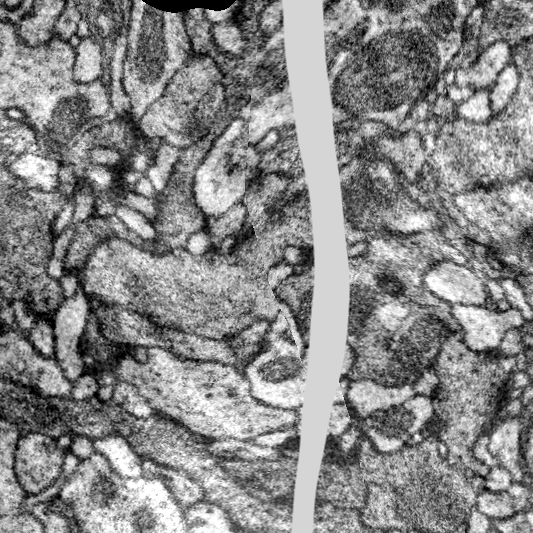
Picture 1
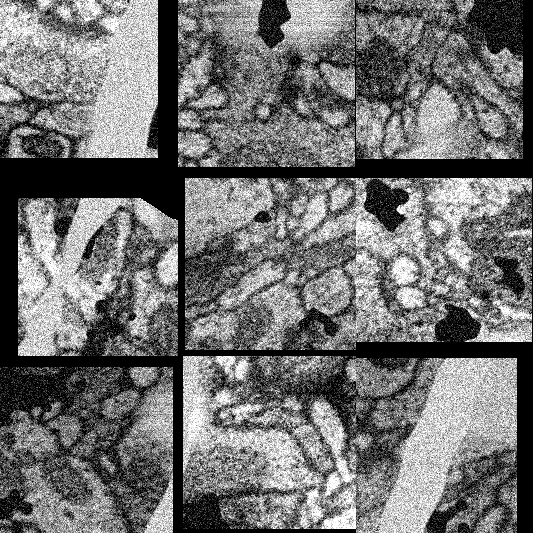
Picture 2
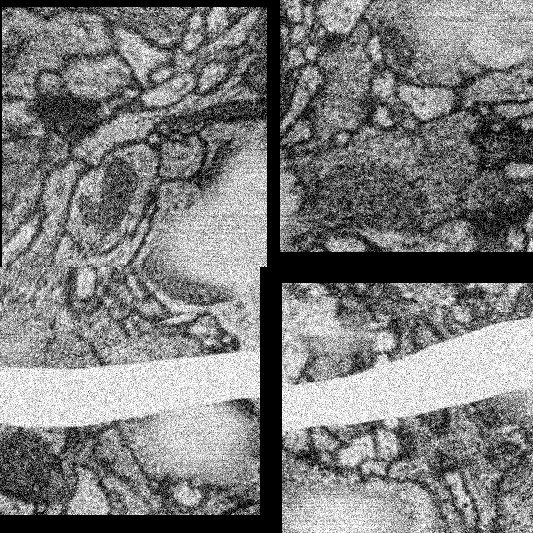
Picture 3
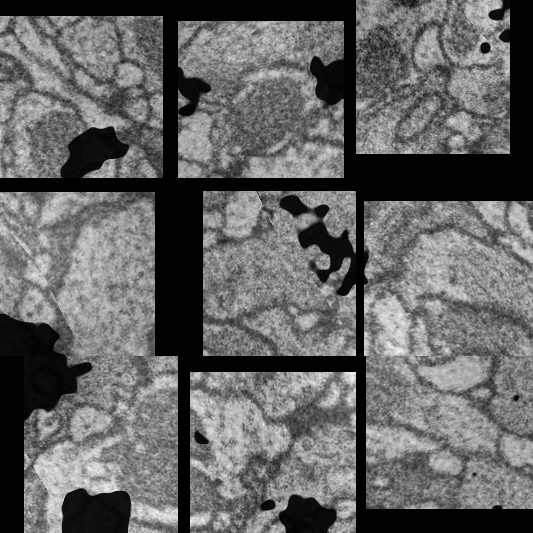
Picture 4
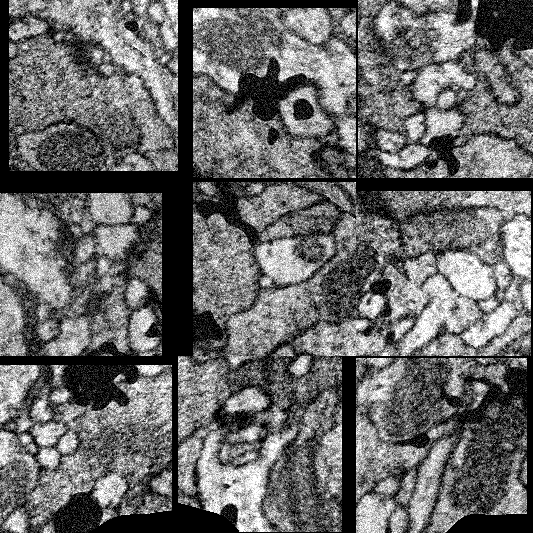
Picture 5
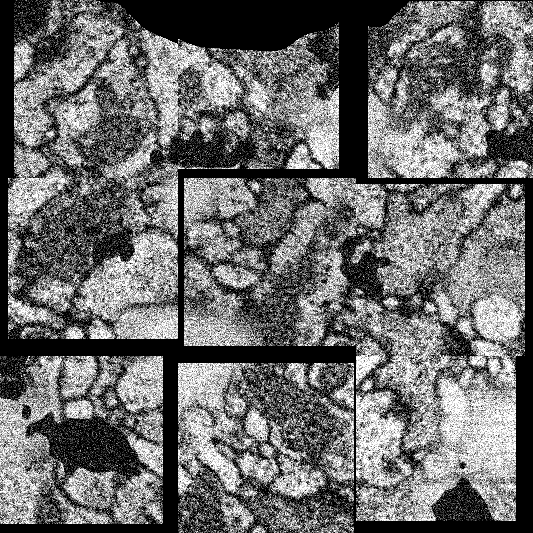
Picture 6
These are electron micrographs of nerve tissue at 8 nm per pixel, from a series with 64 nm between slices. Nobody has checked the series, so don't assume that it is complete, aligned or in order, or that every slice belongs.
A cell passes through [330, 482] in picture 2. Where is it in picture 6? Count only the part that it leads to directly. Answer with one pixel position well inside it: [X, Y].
[80, 372]

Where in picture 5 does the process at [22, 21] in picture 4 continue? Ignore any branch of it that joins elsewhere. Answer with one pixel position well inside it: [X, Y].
[431, 319]

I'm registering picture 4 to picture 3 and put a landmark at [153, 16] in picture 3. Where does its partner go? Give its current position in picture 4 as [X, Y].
[460, 329]

